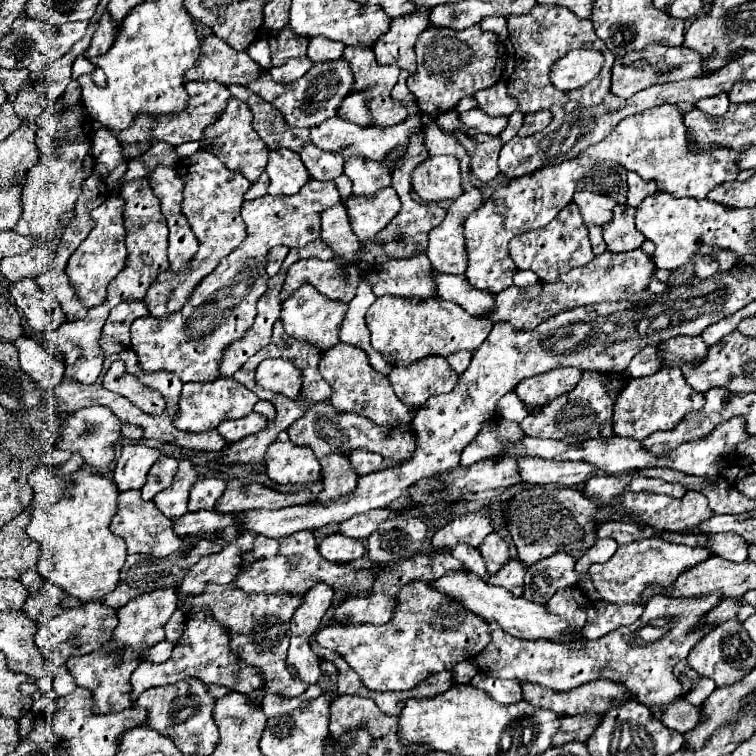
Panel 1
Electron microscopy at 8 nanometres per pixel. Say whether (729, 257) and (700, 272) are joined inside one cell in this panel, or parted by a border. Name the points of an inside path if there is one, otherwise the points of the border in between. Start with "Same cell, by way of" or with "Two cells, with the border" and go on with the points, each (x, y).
Two cells, with the border (712, 254), (719, 261), (720, 270)

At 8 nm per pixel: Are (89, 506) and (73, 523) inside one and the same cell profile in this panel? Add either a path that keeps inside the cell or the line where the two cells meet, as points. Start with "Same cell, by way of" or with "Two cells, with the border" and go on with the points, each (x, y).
Same cell, by way of (77, 511)

